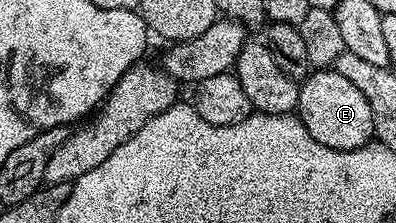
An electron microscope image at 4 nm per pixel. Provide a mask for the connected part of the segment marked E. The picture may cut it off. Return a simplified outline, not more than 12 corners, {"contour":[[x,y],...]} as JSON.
{"contour":[[335,69],[300,83],[298,117],[322,145],[373,142],[361,90]]}

